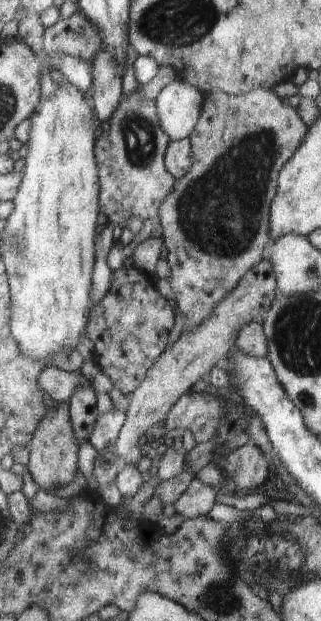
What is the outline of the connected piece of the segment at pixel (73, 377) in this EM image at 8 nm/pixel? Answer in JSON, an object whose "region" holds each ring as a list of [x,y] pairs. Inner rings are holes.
{"region":[[[47,365],[43,367],[38,376],[39,388],[44,394],[49,394],[55,403],[67,403],[73,391],[79,385],[89,385],[90,383],[77,372],[68,372],[58,367]]]}

